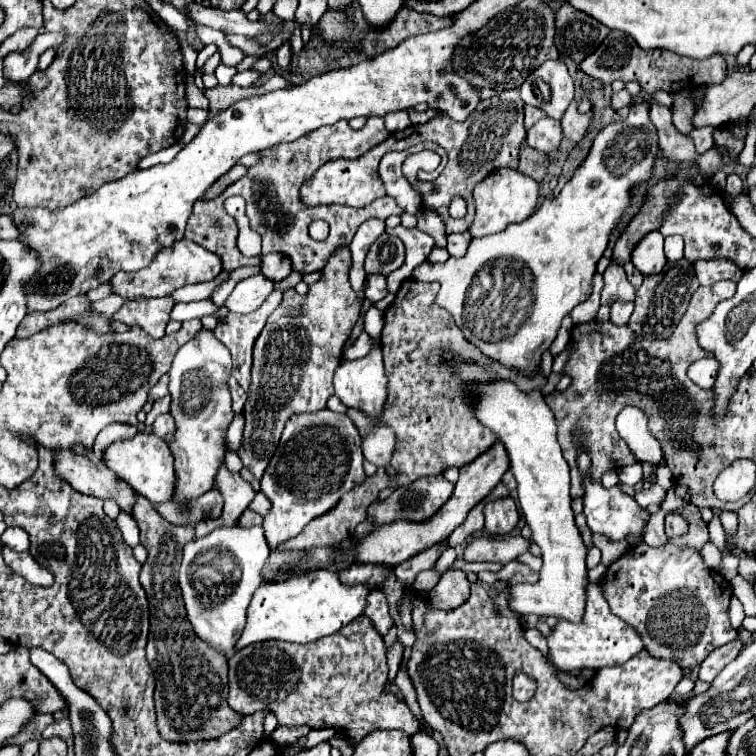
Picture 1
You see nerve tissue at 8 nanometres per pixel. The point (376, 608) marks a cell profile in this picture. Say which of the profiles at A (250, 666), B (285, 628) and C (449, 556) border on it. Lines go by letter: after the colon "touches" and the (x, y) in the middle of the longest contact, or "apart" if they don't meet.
A: touches (373, 625)
B: touches (366, 602)
C: apart

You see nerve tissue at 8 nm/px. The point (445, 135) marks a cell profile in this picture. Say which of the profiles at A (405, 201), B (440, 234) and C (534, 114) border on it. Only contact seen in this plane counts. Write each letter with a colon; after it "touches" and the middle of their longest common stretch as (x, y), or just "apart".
A: touches (420, 195)
B: touches (440, 216)
C: touches (524, 118)

